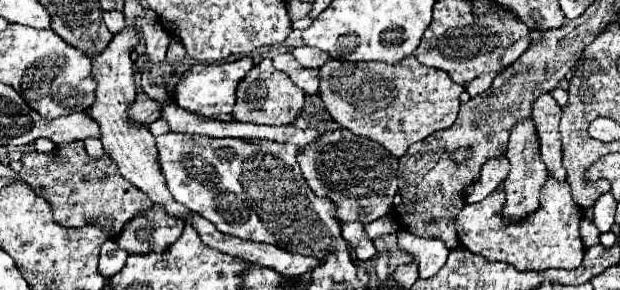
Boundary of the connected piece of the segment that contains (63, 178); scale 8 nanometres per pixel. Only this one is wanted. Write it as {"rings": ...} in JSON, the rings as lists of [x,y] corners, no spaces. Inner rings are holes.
{"rings":[[[81,140],[71,142],[67,146],[59,146],[49,154],[27,152],[25,166],[19,170],[17,180],[25,180],[35,194],[39,194],[51,204],[57,224],[61,226],[99,224],[103,226],[103,230],[109,234],[111,240],[119,236],[121,228],[131,218],[153,206],[153,202],[145,192],[129,184],[119,174],[117,164],[109,156],[103,156],[99,160],[89,158]]]}

